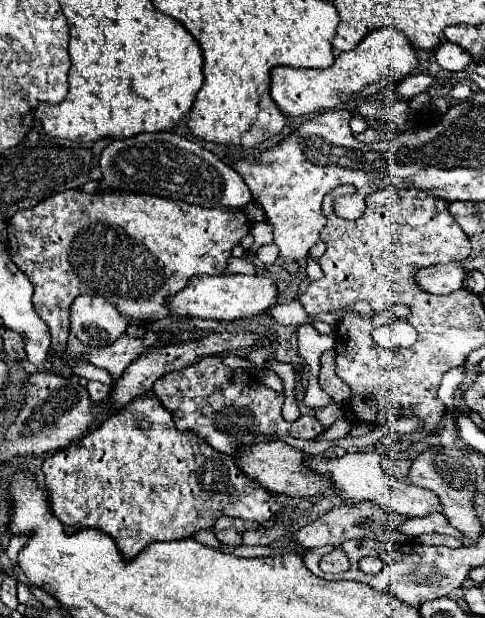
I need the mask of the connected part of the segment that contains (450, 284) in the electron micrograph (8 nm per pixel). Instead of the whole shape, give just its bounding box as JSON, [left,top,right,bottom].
[418,262,466,294]

